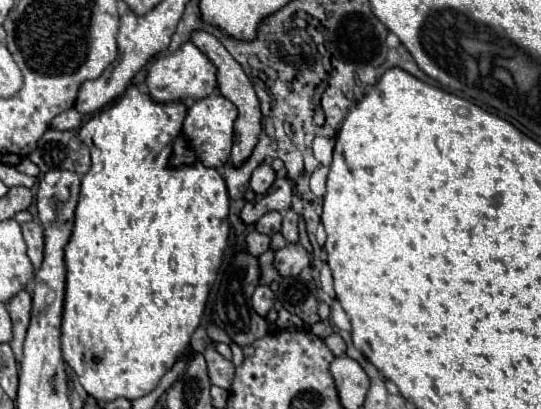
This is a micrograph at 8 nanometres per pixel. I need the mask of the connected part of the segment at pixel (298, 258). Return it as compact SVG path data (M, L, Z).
M287 244L275 254L275 268L281 276L297 276L305 266L309 266L309 254L301 244Z

